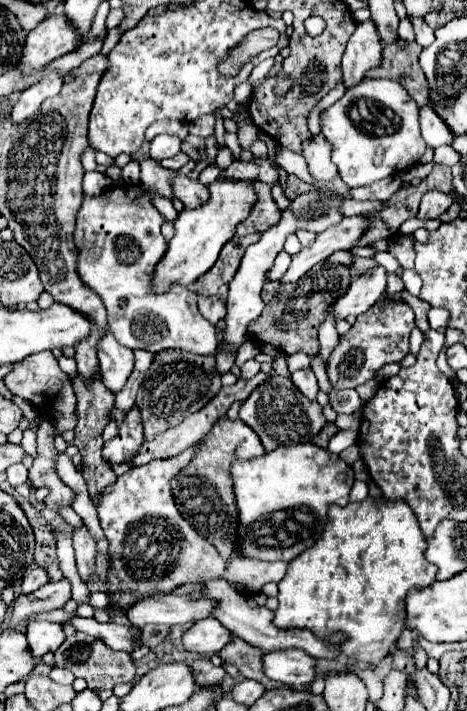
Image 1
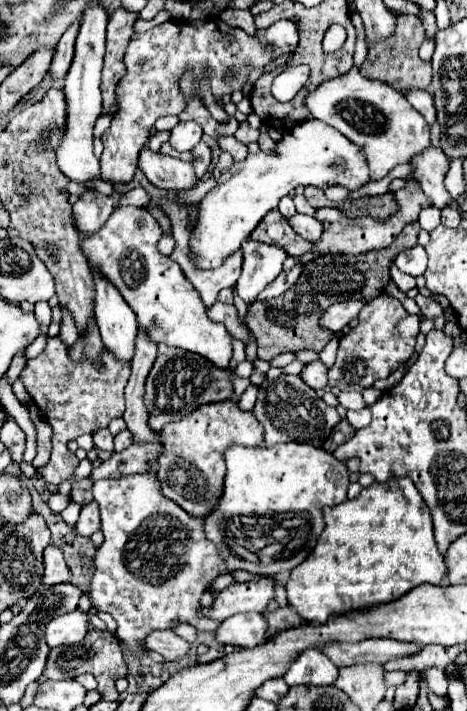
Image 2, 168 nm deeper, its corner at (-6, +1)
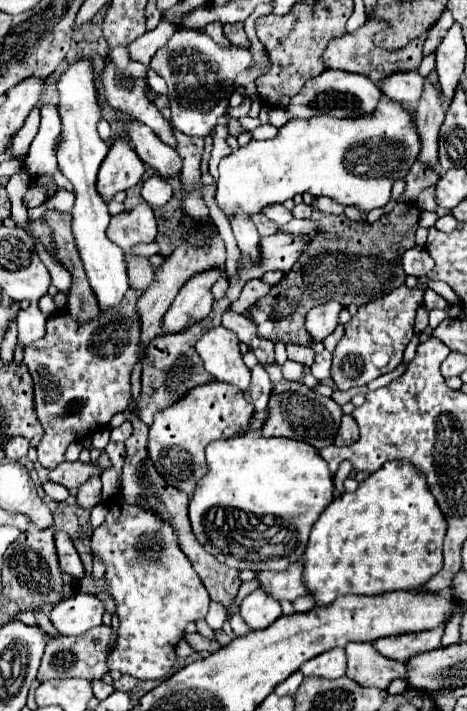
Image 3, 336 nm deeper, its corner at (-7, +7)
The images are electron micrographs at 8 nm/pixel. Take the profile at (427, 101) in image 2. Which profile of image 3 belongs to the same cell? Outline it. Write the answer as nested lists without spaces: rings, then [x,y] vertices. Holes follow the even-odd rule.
[[[396,73],[396,77],[388,77],[388,81],[382,81],[380,87],[392,101],[414,105],[424,93],[424,77],[420,73]]]

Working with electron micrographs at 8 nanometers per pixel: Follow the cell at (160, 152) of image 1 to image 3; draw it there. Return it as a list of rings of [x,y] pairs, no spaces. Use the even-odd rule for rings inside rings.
[[[176,31],[174,37],[158,49],[152,57],[150,67],[166,79],[168,99],[172,111],[172,125],[184,135],[206,137],[216,125],[216,119],[224,115],[232,83],[238,71],[246,69],[252,63],[248,49],[230,45],[228,49],[218,47],[206,33],[196,31]]]

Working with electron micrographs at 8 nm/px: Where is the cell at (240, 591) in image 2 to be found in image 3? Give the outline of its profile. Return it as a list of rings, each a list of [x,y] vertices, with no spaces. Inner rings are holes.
[[[296,561],[288,565],[286,571],[282,573],[272,573],[272,571],[258,571],[256,581],[258,589],[264,589],[272,599],[276,601],[294,601],[304,593],[304,585],[300,585],[300,573],[302,573],[302,561]]]

